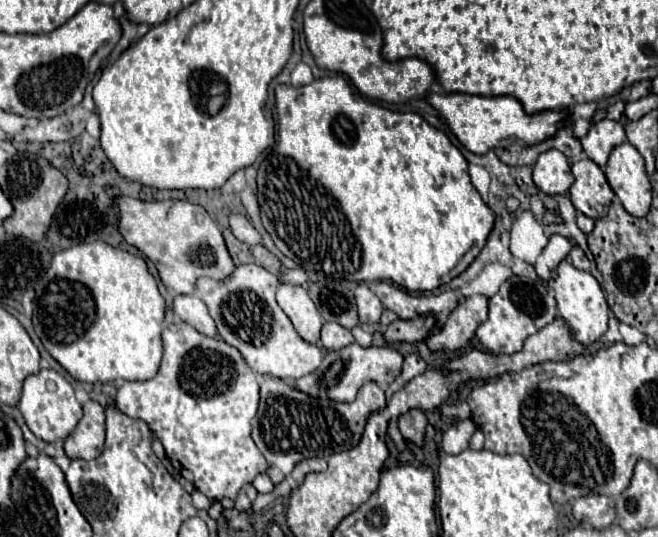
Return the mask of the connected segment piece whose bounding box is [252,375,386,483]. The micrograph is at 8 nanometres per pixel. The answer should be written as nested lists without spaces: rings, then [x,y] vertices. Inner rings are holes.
[[[264,375],[260,383],[260,409],[252,423],[252,439],[268,461],[268,475],[274,483],[280,483],[296,463],[308,457],[328,459],[334,453],[352,449],[364,431],[366,417],[386,405],[384,391],[374,383],[364,383],[356,401],[340,403],[332,399],[312,397],[298,391],[288,381],[272,375]]]

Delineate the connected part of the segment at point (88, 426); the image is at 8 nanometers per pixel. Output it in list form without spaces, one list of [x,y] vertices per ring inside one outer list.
[[[98,401],[84,405],[84,417],[72,435],[64,443],[64,451],[70,459],[94,459],[104,449],[104,407]]]

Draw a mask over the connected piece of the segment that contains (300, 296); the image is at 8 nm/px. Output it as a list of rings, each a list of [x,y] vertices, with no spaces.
[[[282,283],[276,293],[278,305],[290,317],[292,325],[300,333],[300,337],[308,343],[318,343],[322,329],[322,315],[312,303],[308,291],[302,285]]]

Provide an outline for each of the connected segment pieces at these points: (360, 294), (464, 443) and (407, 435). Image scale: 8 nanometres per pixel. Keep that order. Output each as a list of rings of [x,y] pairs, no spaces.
[[[366,285],[356,287],[356,303],[358,303],[358,313],[360,313],[360,323],[378,323],[380,321],[382,303]]]
[[[472,419],[460,421],[456,425],[452,425],[444,437],[442,437],[442,447],[446,453],[456,453],[456,451],[464,451],[470,445],[470,437],[476,431],[476,425]]]
[[[414,409],[414,411],[408,411],[406,415],[402,415],[398,419],[398,429],[402,433],[402,437],[406,441],[410,441],[412,445],[416,447],[422,447],[424,445],[424,433],[426,433],[426,425],[428,425],[428,419],[422,411]]]

